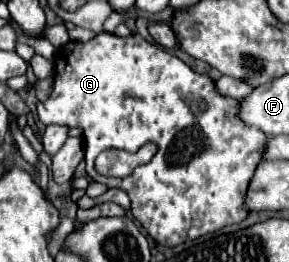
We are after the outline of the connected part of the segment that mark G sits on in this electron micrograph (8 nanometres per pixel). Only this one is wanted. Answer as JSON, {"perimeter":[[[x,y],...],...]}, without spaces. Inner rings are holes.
{"perimeter":[[[100,32],[88,42],[68,42],[54,54],[54,86],[46,102],[38,102],[38,118],[48,124],[82,126],[86,146],[86,172],[92,180],[110,188],[122,188],[132,202],[134,218],[160,246],[178,246],[196,240],[208,232],[238,224],[248,216],[246,192],[254,170],[264,160],[268,136],[254,126],[246,126],[238,112],[240,102],[226,98],[214,86],[208,74],[196,74],[174,54],[146,42],[140,34],[120,38],[110,32]],[[146,142],[158,144],[158,154],[142,168],[126,178],[108,178],[96,172],[94,158],[106,148],[136,150]]]}

